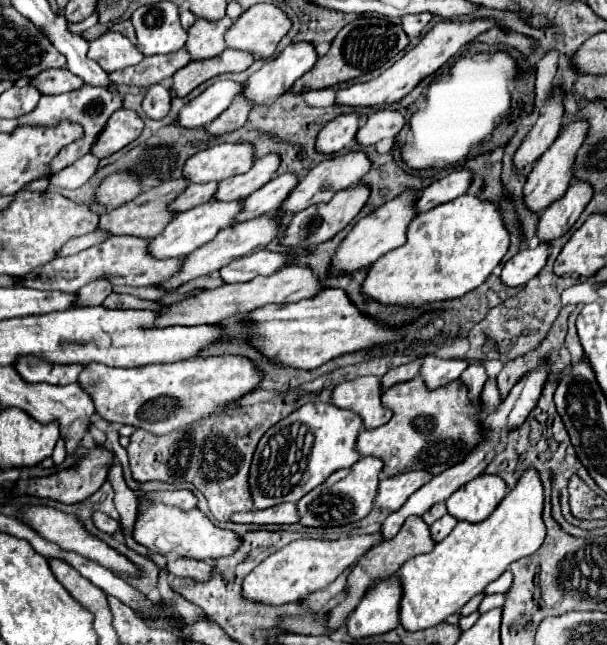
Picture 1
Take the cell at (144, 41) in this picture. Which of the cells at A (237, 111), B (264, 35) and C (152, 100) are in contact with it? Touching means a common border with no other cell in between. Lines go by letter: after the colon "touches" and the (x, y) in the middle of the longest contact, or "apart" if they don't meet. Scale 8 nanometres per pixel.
A: apart
B: apart
C: apart

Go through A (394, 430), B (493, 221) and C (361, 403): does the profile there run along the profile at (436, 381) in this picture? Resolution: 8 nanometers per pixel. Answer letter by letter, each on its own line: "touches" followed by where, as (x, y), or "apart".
A: touches (436, 387)
B: apart
C: apart

